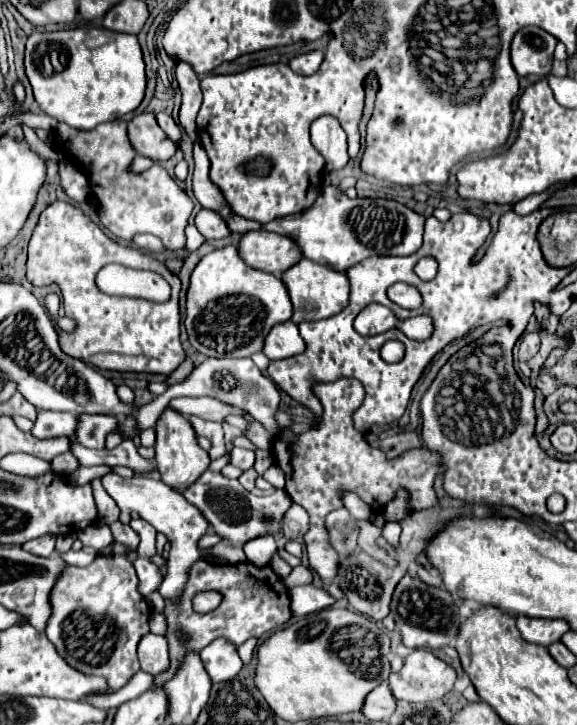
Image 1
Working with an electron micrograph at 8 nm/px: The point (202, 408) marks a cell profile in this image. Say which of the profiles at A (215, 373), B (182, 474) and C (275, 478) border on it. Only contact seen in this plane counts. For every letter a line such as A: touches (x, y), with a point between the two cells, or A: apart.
A: touches (211, 397)
B: touches (177, 411)
C: apart

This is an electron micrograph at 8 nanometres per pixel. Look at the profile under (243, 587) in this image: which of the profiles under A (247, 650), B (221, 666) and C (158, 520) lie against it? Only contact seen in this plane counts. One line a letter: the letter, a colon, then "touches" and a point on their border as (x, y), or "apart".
A: touches (247, 640)
B: touches (220, 637)
C: touches (188, 576)

